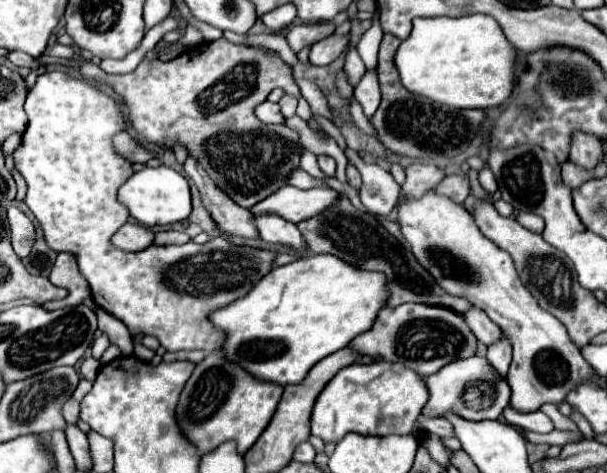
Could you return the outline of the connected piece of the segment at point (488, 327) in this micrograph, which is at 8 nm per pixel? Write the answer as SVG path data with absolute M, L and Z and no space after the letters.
M470 307L466 313L462 313L462 317L466 317L466 323L470 325L472 333L478 337L478 341L482 341L484 345L490 345L494 341L500 339L502 331L498 329L498 325L494 325L494 321L490 321L486 317L486 313L482 313L482 309L478 307Z

